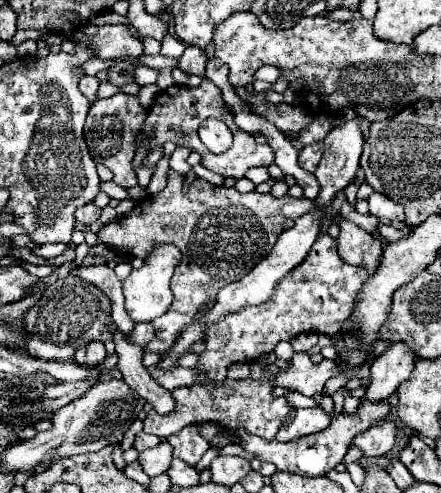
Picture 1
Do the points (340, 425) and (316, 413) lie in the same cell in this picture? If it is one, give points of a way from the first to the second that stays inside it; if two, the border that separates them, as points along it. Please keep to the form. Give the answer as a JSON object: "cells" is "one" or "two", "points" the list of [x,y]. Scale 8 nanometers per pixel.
{"cells":"two","points":[[276,439],[279,442],[290,442],[307,437],[309,434],[319,433],[321,430],[327,429],[330,419]]}

